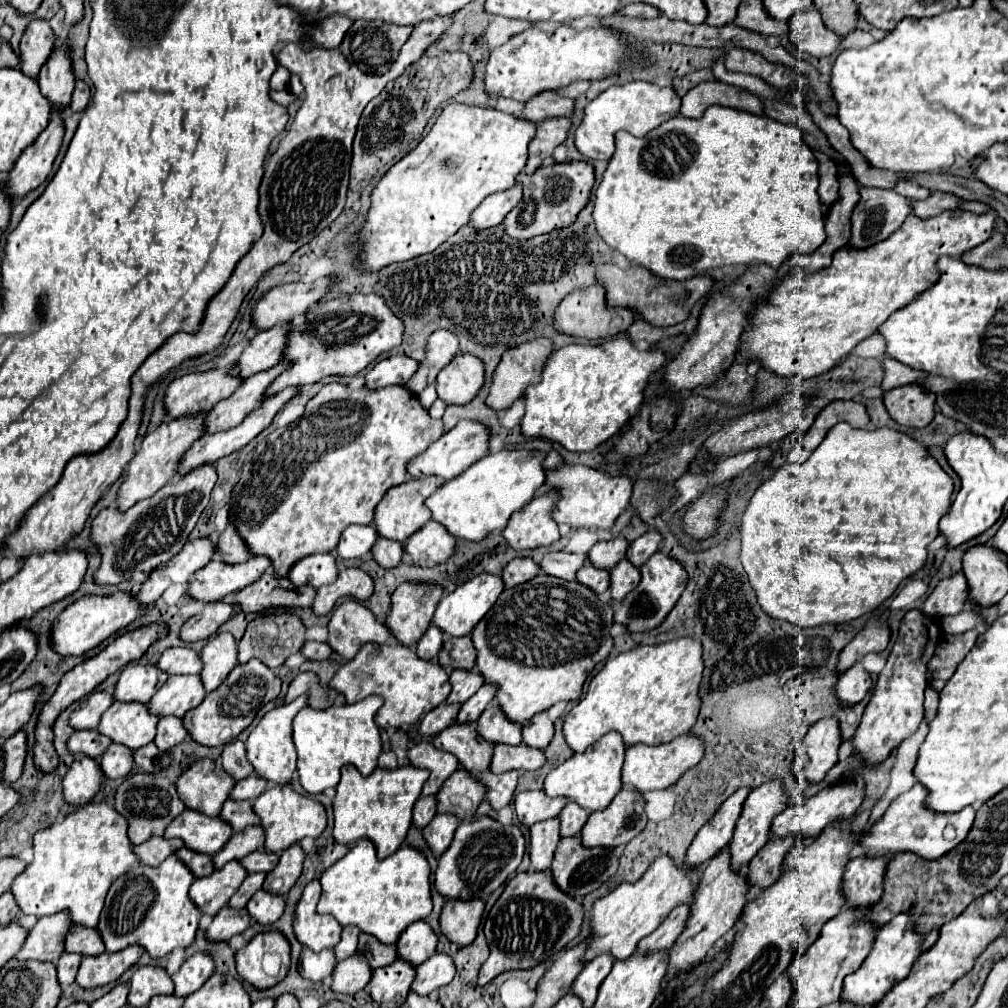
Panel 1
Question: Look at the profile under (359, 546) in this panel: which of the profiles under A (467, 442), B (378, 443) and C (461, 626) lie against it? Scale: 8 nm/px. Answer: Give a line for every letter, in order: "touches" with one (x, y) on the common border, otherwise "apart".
A: apart
B: touches (349, 525)
C: apart

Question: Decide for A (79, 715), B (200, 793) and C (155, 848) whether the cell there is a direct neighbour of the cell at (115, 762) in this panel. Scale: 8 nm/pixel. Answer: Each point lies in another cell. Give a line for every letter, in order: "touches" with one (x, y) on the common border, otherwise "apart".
A: apart
B: apart
C: apart

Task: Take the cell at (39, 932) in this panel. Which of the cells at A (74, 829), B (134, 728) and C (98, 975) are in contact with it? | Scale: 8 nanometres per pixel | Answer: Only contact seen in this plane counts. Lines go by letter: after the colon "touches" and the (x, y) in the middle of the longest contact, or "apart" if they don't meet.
A: touches (58, 912)
B: apart
C: apart

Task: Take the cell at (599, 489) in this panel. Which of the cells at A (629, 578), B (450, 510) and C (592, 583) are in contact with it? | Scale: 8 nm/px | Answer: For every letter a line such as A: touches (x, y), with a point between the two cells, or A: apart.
A: apart
B: touches (544, 478)
C: apart

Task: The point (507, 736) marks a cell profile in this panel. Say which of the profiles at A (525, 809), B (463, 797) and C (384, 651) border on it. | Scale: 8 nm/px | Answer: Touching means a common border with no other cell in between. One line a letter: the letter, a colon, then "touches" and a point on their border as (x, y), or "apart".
A: apart
B: apart
C: apart

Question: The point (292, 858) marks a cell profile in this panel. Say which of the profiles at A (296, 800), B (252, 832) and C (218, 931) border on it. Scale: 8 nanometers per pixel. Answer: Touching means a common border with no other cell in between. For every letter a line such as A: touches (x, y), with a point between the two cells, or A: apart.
A: touches (289, 847)
B: apart
C: apart

